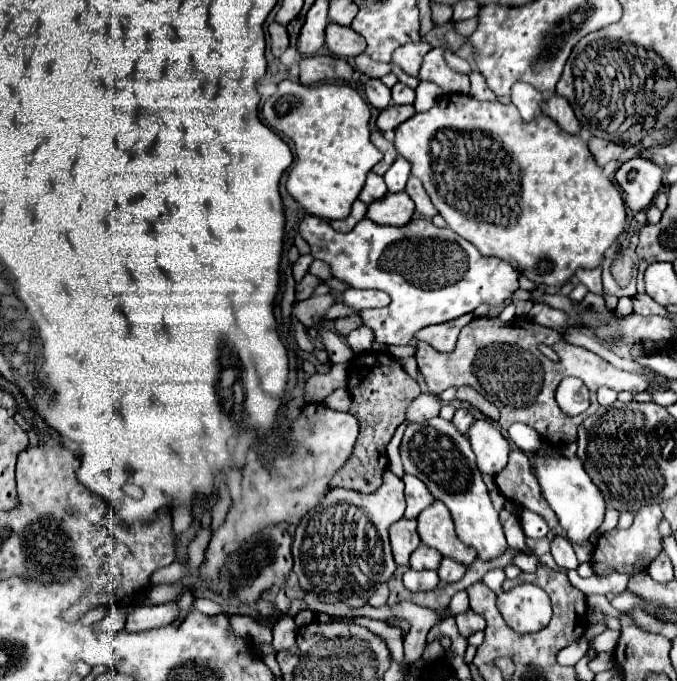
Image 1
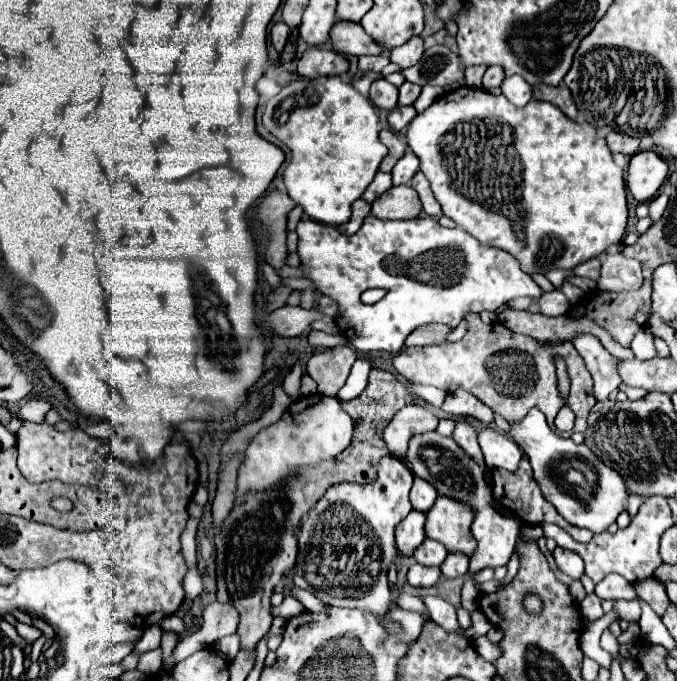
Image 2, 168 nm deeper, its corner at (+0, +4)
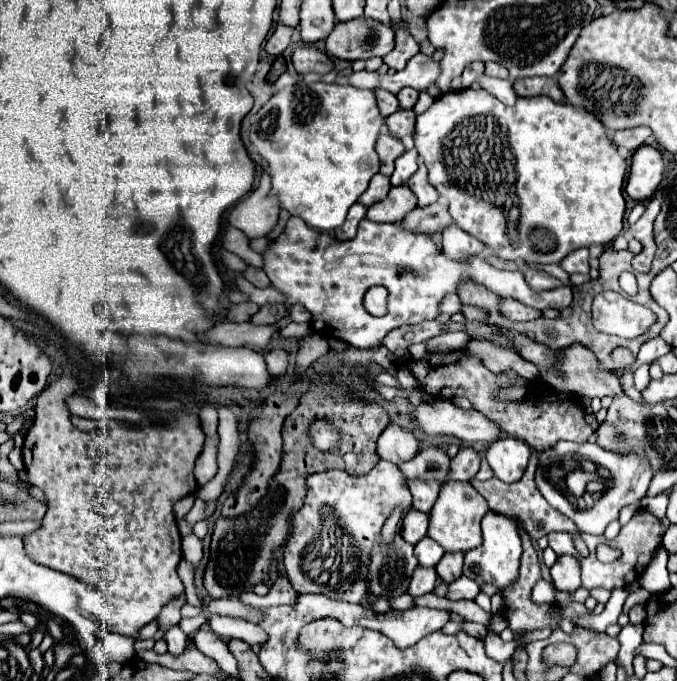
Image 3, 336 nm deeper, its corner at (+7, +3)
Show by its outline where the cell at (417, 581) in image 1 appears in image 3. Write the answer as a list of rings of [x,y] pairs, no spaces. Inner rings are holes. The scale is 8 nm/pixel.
[[[419,566],[417,572],[413,572],[413,580],[409,584],[409,594],[411,596],[423,596],[427,592],[433,592],[437,580],[435,568],[423,568]]]

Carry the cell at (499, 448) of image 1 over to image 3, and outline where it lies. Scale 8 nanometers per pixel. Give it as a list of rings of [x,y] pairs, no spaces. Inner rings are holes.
[[[511,436],[493,442],[485,450],[485,458],[487,458],[489,466],[493,468],[495,476],[509,484],[523,478],[523,474],[527,470],[529,454],[531,454],[529,444],[525,444],[523,440],[511,438]]]

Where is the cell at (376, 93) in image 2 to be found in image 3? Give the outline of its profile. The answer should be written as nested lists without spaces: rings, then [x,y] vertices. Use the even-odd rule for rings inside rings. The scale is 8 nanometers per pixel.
[[[375,90],[375,96],[377,96],[377,106],[385,118],[399,110],[399,100],[395,94],[385,92],[385,90]]]

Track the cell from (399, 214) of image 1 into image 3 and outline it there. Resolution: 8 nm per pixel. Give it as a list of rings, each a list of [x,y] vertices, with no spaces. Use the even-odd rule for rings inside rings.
[[[407,184],[391,188],[389,196],[375,206],[369,206],[367,218],[373,222],[399,222],[409,210],[417,206],[417,198]]]

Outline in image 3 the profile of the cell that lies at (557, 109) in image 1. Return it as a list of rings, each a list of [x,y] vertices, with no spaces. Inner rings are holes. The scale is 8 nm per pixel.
[[[537,76],[537,78],[517,78],[513,82],[513,90],[517,92],[517,96],[539,96],[545,94],[549,98],[553,98],[555,102],[563,102],[563,90],[559,88],[555,78],[549,76]]]

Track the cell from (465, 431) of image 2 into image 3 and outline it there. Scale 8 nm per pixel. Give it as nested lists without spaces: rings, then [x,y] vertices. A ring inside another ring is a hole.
[[[459,448],[459,454],[451,460],[451,468],[447,474],[447,480],[471,480],[475,478],[477,470],[479,470],[479,462],[481,462],[481,454],[475,452],[473,448]]]

